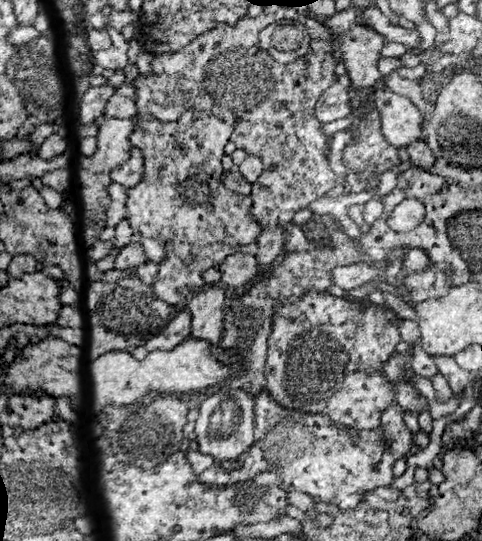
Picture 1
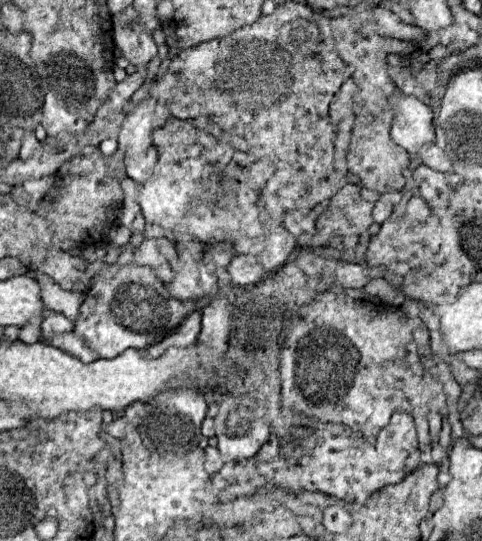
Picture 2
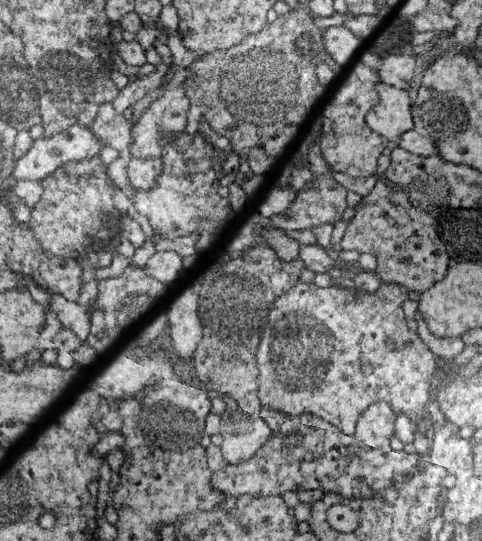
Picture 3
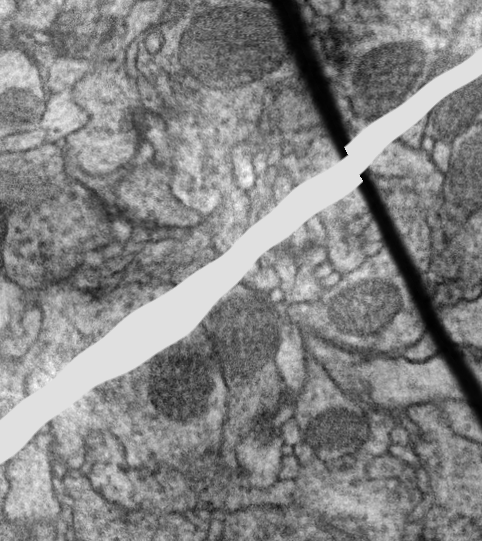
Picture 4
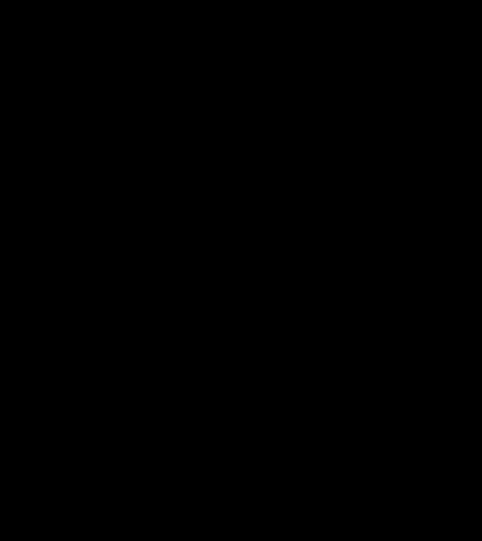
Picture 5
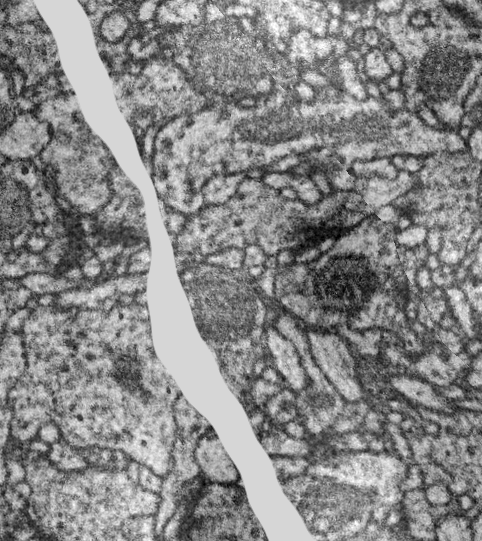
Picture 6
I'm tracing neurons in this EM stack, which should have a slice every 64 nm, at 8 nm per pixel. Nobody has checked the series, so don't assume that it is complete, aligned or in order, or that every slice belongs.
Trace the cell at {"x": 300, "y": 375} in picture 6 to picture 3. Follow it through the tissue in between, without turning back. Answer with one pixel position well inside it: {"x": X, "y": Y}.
{"x": 184, "y": 315}

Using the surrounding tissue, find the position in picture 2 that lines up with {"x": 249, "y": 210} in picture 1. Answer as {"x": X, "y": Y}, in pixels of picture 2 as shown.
{"x": 264, "y": 208}

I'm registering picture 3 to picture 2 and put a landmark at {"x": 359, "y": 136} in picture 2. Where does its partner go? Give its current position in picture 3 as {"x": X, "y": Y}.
{"x": 332, "y": 118}

